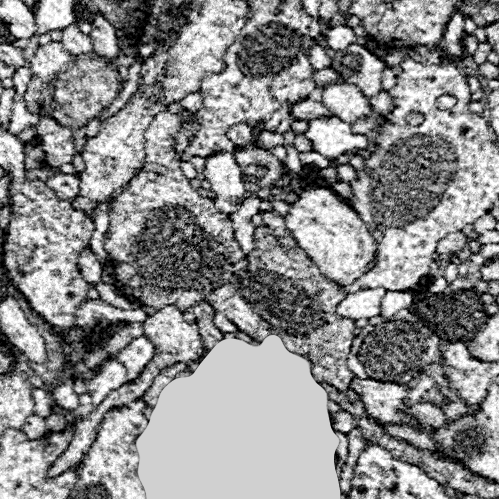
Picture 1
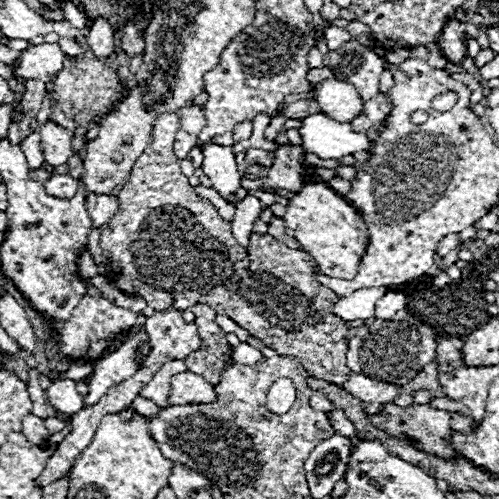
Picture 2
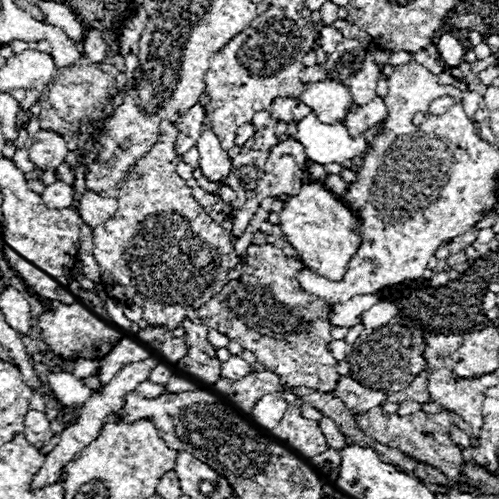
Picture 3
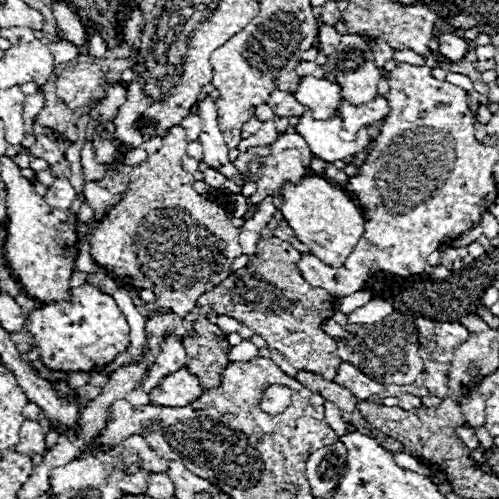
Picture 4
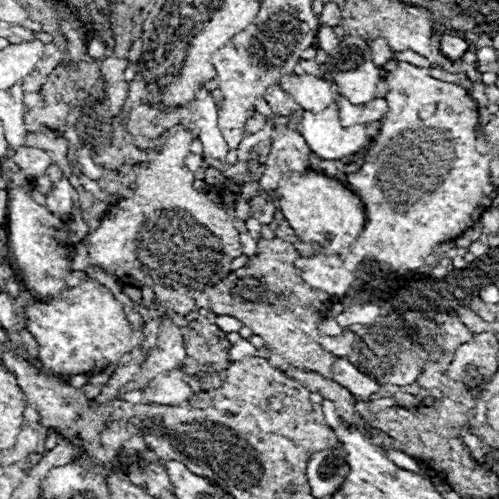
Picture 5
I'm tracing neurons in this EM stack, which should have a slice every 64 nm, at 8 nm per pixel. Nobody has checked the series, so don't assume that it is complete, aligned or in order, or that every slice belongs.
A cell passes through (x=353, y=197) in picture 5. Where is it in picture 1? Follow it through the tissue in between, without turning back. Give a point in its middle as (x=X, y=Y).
(x=332, y=234)

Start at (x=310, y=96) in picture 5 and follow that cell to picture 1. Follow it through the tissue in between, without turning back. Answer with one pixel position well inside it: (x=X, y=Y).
(x=346, y=102)

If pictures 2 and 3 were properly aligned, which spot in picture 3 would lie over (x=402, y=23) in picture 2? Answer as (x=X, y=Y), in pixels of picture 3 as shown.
(x=400, y=26)

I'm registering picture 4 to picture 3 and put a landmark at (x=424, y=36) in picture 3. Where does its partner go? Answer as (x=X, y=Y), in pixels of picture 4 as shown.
(x=426, y=33)

